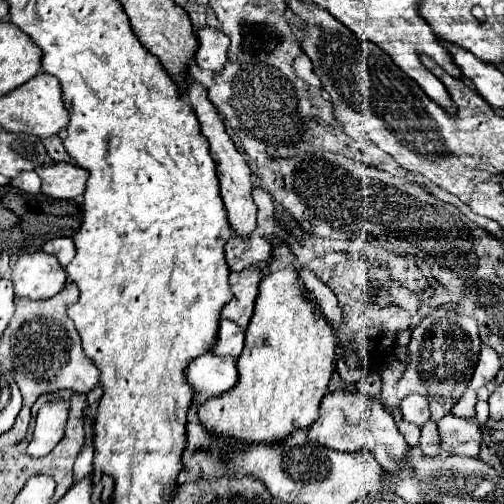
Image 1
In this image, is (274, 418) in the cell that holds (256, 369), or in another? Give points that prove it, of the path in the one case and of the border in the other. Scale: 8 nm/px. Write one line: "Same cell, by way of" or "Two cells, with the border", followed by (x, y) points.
Same cell, by way of (265, 384)

